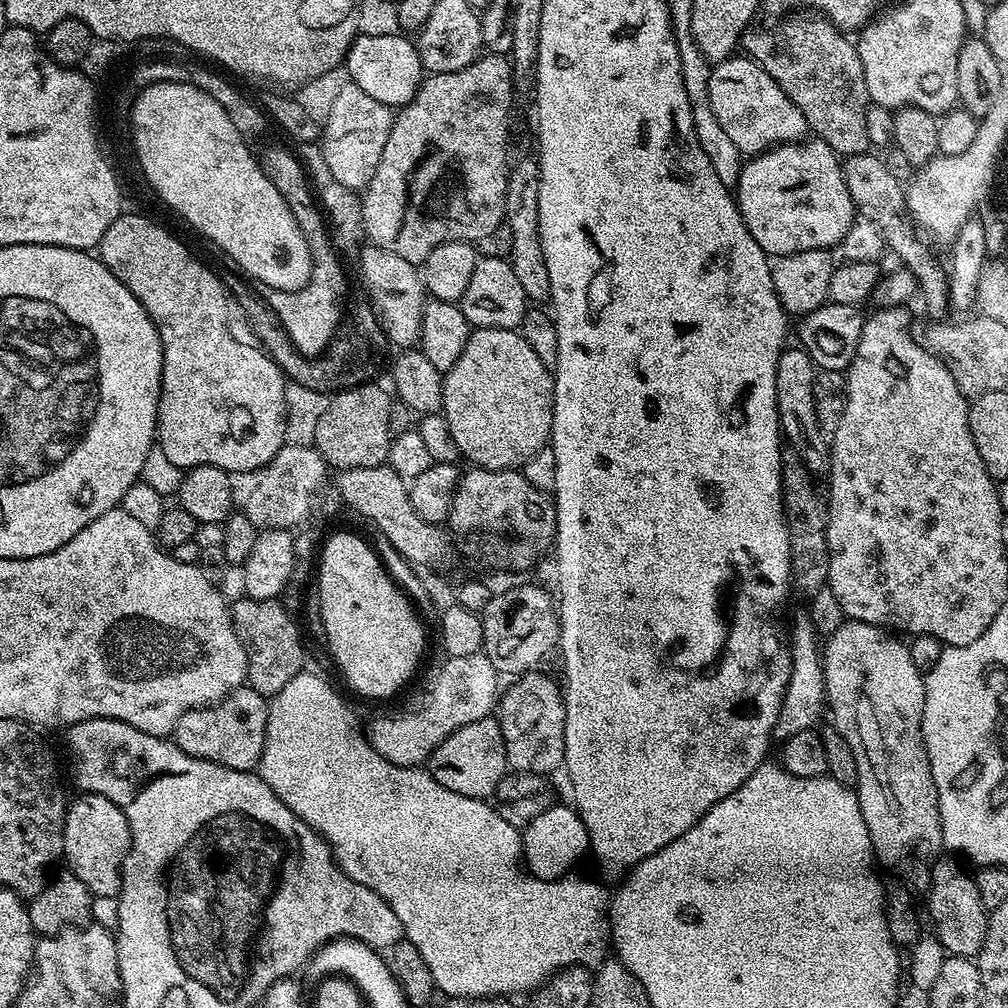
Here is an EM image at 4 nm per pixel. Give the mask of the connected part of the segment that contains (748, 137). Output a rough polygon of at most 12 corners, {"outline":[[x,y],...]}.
{"outline":[[744,54],[710,68],[710,107],[745,157],[803,141],[802,110]]}

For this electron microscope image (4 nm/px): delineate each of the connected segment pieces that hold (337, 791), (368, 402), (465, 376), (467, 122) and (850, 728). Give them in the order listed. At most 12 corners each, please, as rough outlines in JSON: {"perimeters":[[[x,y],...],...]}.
{"perimeters":[[[309,670],[258,775],[448,998],[595,969],[610,892],[374,750]],[[335,393],[313,436],[333,469],[387,465],[393,397]],[[515,328],[469,331],[443,373],[461,457],[523,469],[554,376]],[[504,54],[425,75],[362,196],[417,266],[501,231]],[[899,635],[822,644],[870,852],[913,890],[944,848],[924,676]]]}

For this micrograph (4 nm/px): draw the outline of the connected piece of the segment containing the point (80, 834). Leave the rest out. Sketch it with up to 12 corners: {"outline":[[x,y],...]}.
{"outline":[[110,798],[64,813],[67,867],[95,896],[120,894],[132,844]]}

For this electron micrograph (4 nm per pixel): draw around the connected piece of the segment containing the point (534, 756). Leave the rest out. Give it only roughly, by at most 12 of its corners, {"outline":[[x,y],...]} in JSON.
{"outline":[[540,670],[503,689],[498,719],[513,772],[564,763],[566,706]]}

